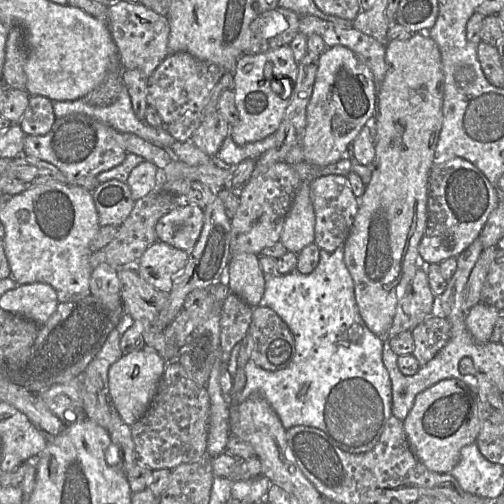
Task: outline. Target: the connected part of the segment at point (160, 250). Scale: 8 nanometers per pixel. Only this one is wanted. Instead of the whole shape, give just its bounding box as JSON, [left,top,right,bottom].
[134,241,189,293]

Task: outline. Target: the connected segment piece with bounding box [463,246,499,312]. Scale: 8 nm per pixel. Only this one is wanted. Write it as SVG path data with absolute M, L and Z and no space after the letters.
M491 246L482 250L466 283L463 296L464 311L468 312L480 302L482 288L498 249L499 246Z

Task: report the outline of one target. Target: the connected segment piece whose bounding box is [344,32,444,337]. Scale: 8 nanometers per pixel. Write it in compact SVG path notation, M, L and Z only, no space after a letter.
M426 32L386 45L387 72L377 88L375 116L375 159L372 177L359 198L358 211L344 244L344 262L354 281L355 298L361 317L377 336L385 337L392 326L402 290L422 266L419 244L427 226L429 173L443 121L444 72L440 50Z

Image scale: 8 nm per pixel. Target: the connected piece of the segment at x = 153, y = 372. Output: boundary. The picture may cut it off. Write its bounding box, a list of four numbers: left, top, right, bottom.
[107,347,167,426]

